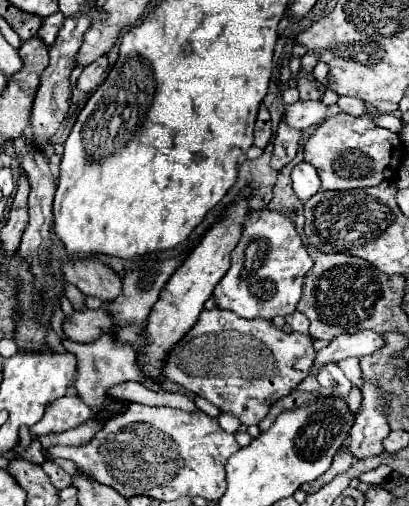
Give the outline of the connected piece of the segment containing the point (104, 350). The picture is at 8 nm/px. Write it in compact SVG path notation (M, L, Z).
M58 300L58 302L54 304L53 314L50 319L51 328L60 337L63 346L66 346L66 350L72 352L72 354L78 358L78 376L76 376L74 386L76 386L78 396L80 396L90 408L102 406L108 388L112 388L114 384L126 382L126 380L140 382L140 384L144 384L144 388L148 388L148 390L152 390L152 392L166 392L166 388L164 388L160 382L148 380L148 378L142 374L142 368L140 368L138 362L136 362L136 352L132 352L132 346L120 346L120 342L112 342L112 338L100 338L100 342L90 342L90 344L76 344L76 342L68 340L63 332L62 324L64 318L65 315L61 309L61 303Z

